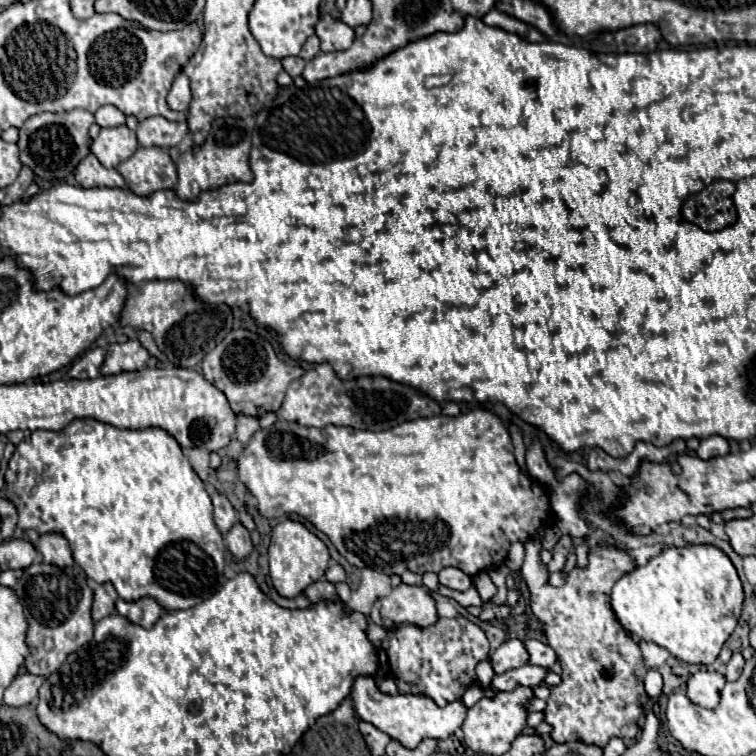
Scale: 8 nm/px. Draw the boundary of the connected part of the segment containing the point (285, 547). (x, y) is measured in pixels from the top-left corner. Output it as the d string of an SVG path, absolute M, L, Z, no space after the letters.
M284 519L272 529L270 537L270 549L268 549L268 565L270 565L270 577L274 583L274 589L282 597L296 597L302 593L310 583L324 577L324 571L328 569L328 547L312 533L308 531L300 521Z

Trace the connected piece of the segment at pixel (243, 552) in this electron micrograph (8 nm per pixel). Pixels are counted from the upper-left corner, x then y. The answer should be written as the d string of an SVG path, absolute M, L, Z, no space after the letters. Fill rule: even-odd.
M238 521L236 525L232 525L232 529L226 533L224 537L226 547L230 549L230 553L236 559L246 559L252 551L252 541L250 541L250 531Z

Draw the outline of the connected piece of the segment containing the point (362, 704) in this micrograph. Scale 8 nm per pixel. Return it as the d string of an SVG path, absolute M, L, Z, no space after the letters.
M356 677L354 689L350 693L356 709L356 717L362 721L368 721L388 733L392 739L400 741L404 747L414 749L422 739L448 739L464 721L466 707L462 701L452 701L444 707L438 707L430 697L424 695L412 695L412 693L396 693L386 695L382 693L372 677Z

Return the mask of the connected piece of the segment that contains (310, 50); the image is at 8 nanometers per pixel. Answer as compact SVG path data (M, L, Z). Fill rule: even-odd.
M312 35L312 37L308 37L308 41L304 43L304 47L302 47L302 51L300 51L300 57L304 59L304 61L310 61L310 59L314 59L316 55L320 55L322 51L320 51L320 39L316 37L316 35Z

